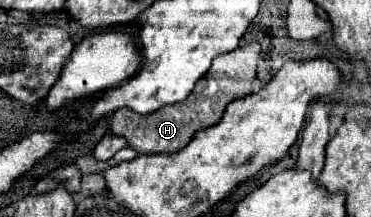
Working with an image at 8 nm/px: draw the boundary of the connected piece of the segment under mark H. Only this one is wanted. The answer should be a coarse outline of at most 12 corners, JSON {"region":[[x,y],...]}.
{"region":[[260,44],[214,58],[184,102],[120,108],[112,134],[138,154],[178,152],[252,92]]}

